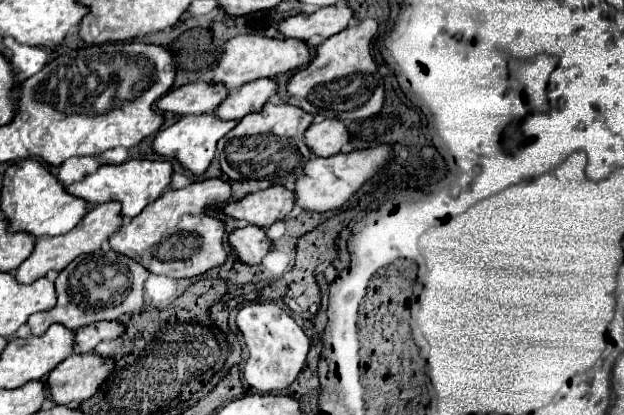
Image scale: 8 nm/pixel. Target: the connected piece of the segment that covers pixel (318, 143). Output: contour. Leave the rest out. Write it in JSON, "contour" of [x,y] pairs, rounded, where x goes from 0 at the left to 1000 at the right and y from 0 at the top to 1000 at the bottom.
{"contour":[[[519,289],[513,299],[500,299],[490,313],[490,347],[497,347],[506,376],[535,376],[558,342],[561,342],[558,308],[545,289]]]}

